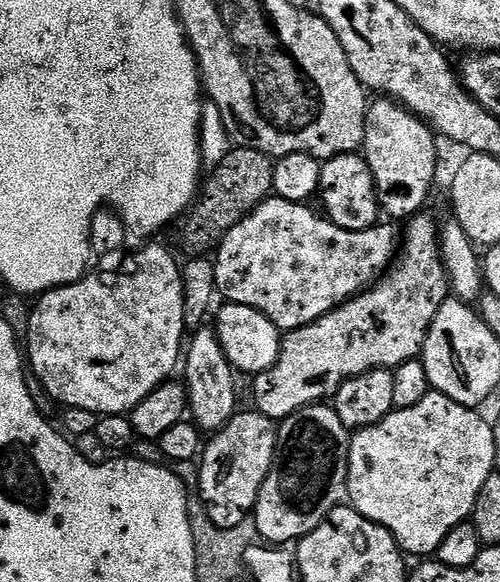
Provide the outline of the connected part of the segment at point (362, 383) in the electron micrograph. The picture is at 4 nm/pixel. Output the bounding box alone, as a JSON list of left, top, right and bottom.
[333,359,431,431]

